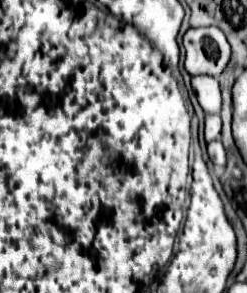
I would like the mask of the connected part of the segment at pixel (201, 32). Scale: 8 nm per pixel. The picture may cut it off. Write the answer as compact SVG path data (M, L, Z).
M219 27L189 29L183 37L187 51L185 69L189 75L217 77L231 61L231 45Z

